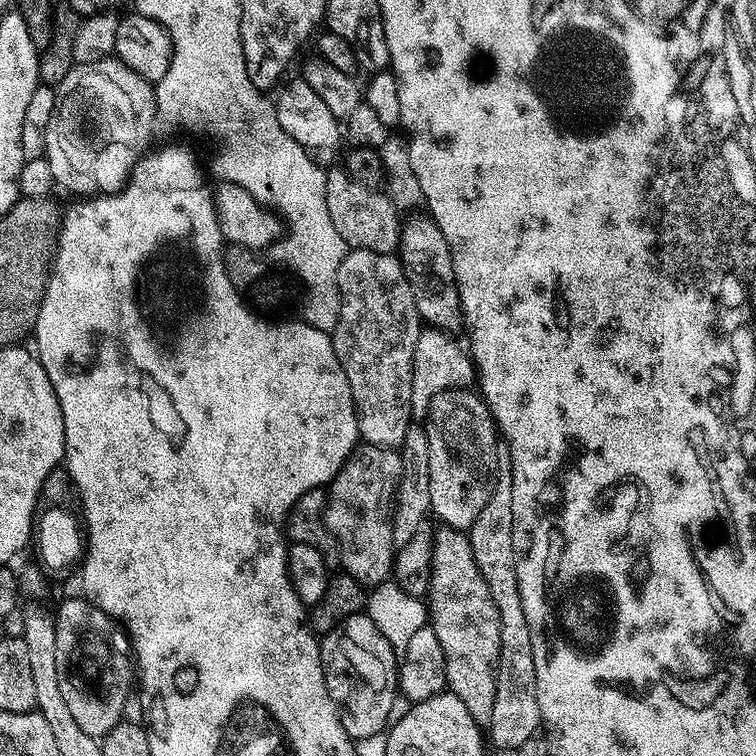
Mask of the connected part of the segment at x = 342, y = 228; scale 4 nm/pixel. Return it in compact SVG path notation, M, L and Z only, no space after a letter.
M343 167L335 168L326 175L326 210L330 214L330 222L334 222L338 230L340 239L348 243L349 249L395 253L400 246L401 213L383 191L362 186Z

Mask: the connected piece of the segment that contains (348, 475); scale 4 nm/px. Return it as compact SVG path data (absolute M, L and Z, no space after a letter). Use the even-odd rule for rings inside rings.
M373 444L357 447L339 474L326 488L324 525L332 531L332 536L340 545L339 567L347 575L353 576L359 584L375 586L383 584L394 572L394 545L392 543L392 513L396 493L400 491L402 478L402 458L395 448L379 448Z

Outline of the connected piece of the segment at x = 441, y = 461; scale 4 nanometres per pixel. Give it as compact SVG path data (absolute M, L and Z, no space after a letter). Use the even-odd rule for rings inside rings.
M459 388L438 394L426 417L430 442L430 502L441 525L467 530L488 502L496 478L498 429L492 411L475 391Z

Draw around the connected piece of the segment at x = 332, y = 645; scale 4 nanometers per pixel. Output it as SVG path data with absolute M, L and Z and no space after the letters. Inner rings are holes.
M367 614L346 618L334 630L323 633L320 640L320 657L326 690L330 698L340 707L340 721L348 737L353 742L362 738L370 738L374 734L384 732L390 724L390 706L394 706L394 698L398 695L398 653L382 638L382 630L374 626Z

